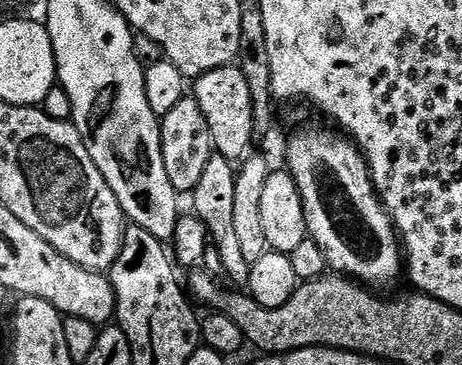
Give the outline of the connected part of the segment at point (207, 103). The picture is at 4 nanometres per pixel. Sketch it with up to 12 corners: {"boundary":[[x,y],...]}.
{"boundary":[[231,64],[202,74],[215,151],[241,163],[256,141],[252,92]]}

